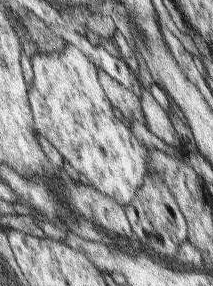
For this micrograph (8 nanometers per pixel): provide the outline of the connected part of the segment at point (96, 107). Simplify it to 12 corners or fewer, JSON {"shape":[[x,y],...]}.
{"shape":[[68,43],[32,58],[38,134],[127,207],[150,155]]}

